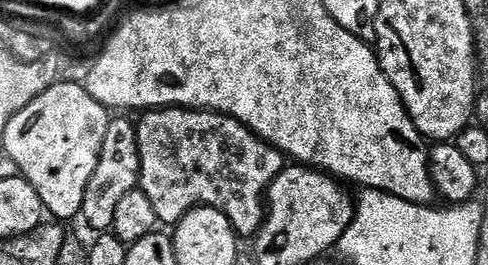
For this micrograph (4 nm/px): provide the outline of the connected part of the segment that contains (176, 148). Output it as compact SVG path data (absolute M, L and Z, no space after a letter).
M175 106L151 109L141 116L136 124L140 156L139 189L126 194L117 204L111 224L115 236L129 246L157 229L156 216L162 223L174 226L190 209L207 207L220 209L239 237L255 237L265 220L266 195L270 184L286 166L284 155L239 120L222 113Z

